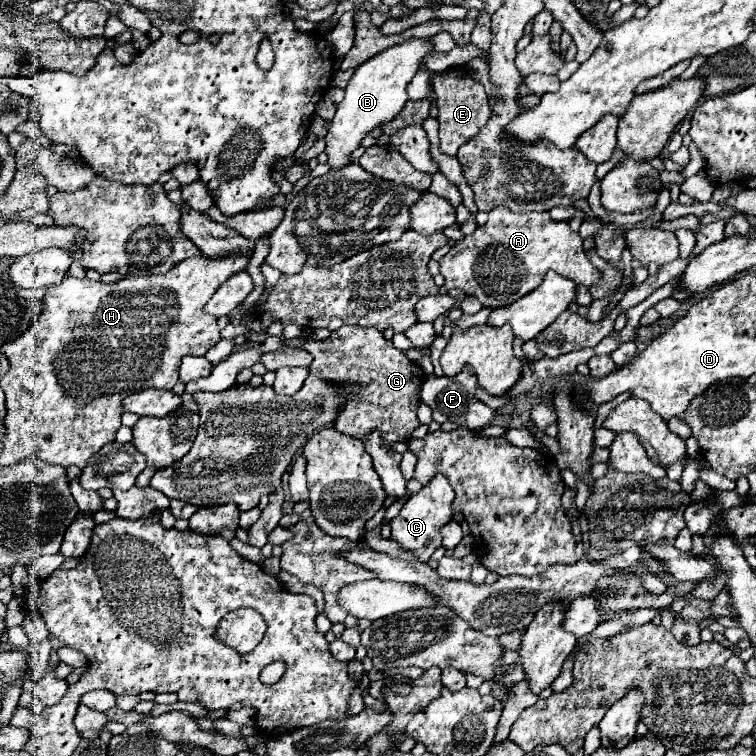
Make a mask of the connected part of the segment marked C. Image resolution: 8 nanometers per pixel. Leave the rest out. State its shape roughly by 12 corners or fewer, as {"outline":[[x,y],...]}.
{"outline":[[436,476],[390,522],[392,540],[428,562],[452,522],[454,490]]}

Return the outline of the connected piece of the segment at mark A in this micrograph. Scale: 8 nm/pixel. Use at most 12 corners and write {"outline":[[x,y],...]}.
{"outline":[[494,208],[440,258],[446,288],[486,308],[548,270],[600,282],[580,234],[548,212]]}

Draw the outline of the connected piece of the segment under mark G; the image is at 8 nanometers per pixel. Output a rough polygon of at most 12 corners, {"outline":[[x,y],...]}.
{"outline":[[376,328],[308,339],[312,374],[356,394],[334,422],[410,440],[422,370]]}

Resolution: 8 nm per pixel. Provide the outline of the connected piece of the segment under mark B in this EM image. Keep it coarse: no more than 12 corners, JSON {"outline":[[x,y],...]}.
{"outline":[[430,40],[370,58],[348,80],[326,134],[330,170],[396,118]]}

